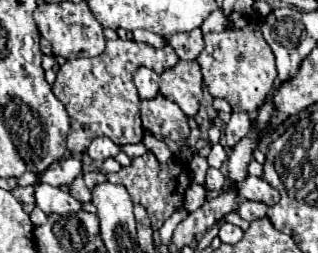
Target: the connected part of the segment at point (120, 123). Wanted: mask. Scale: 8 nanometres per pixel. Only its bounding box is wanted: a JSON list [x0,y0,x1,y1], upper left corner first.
[52,39,178,157]

